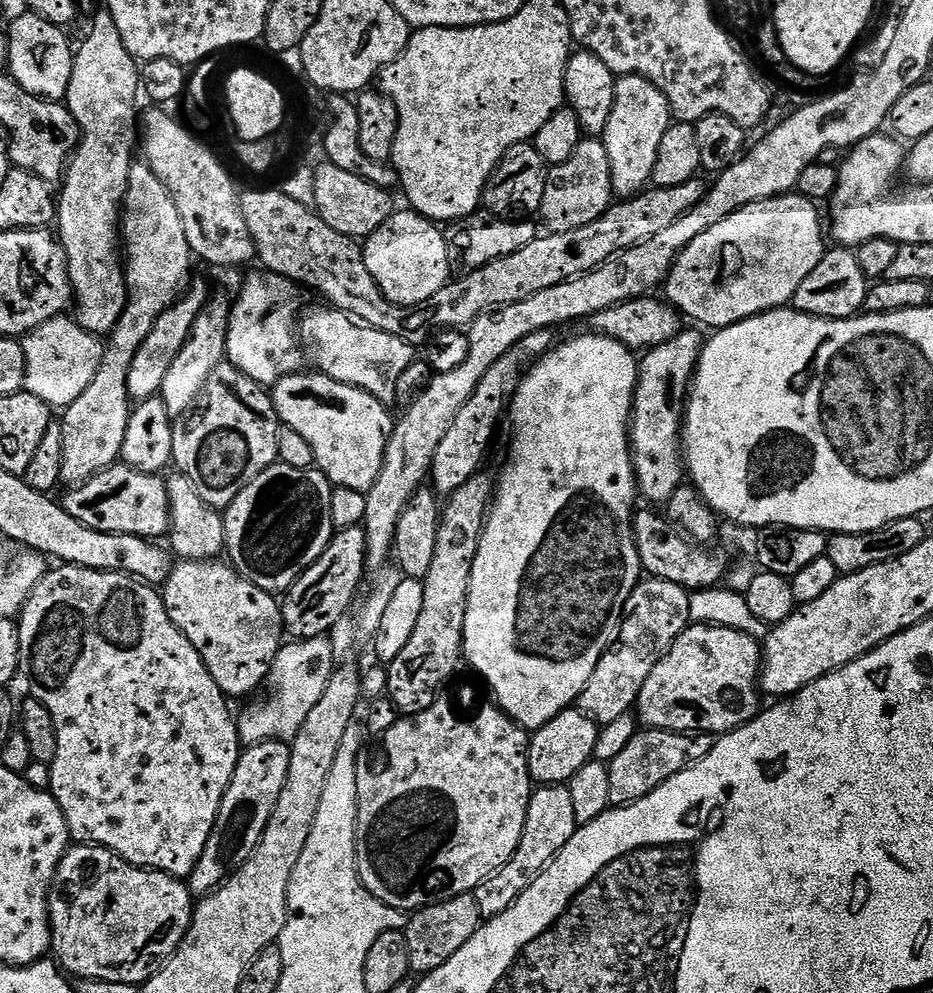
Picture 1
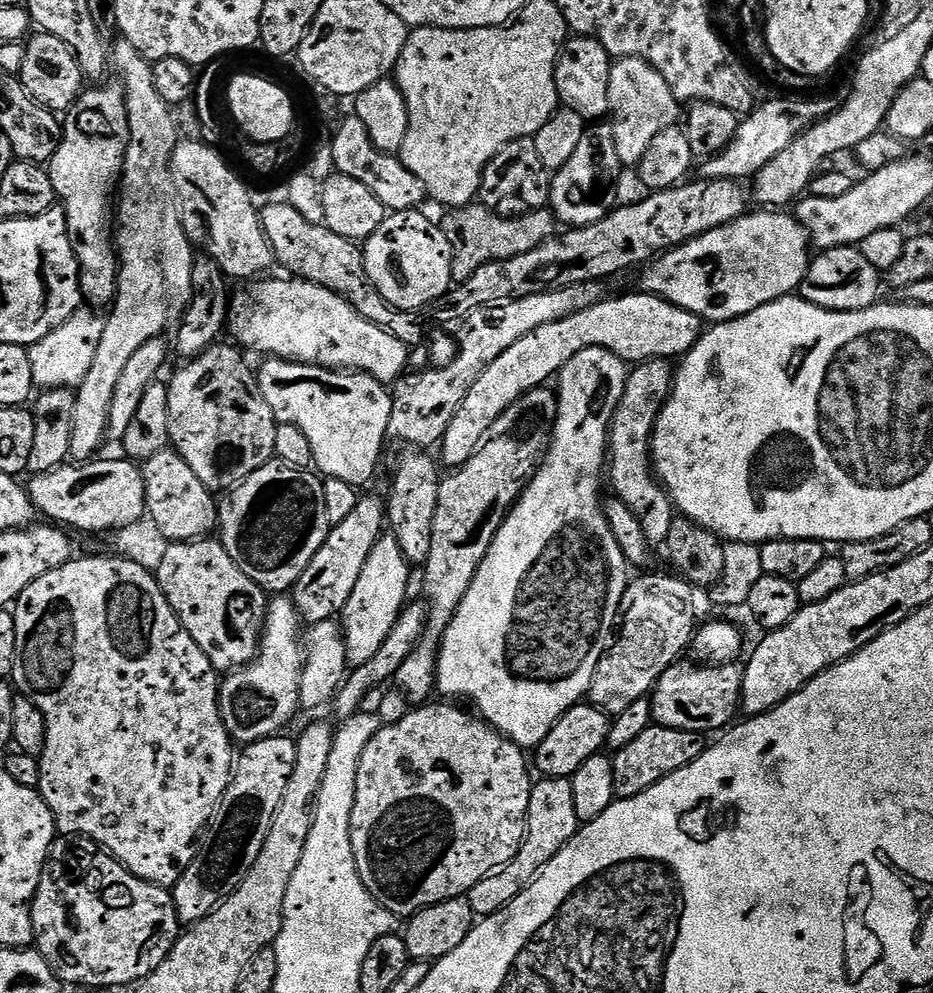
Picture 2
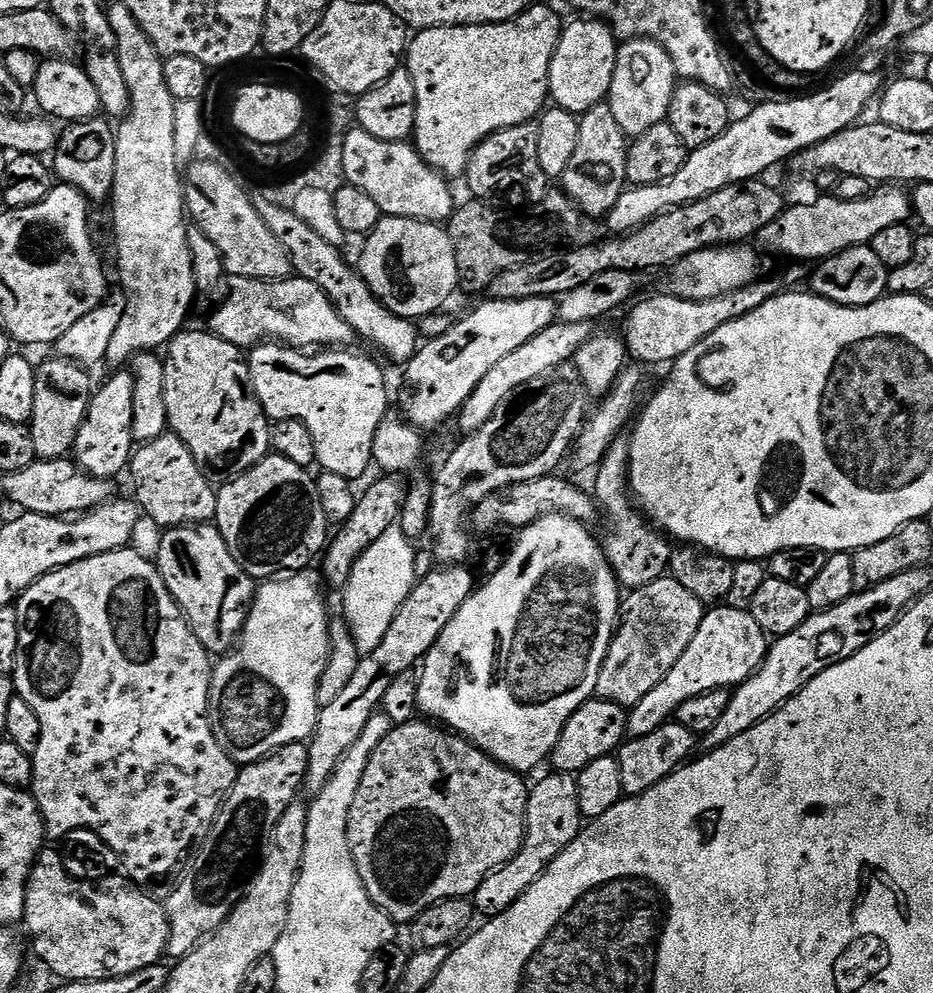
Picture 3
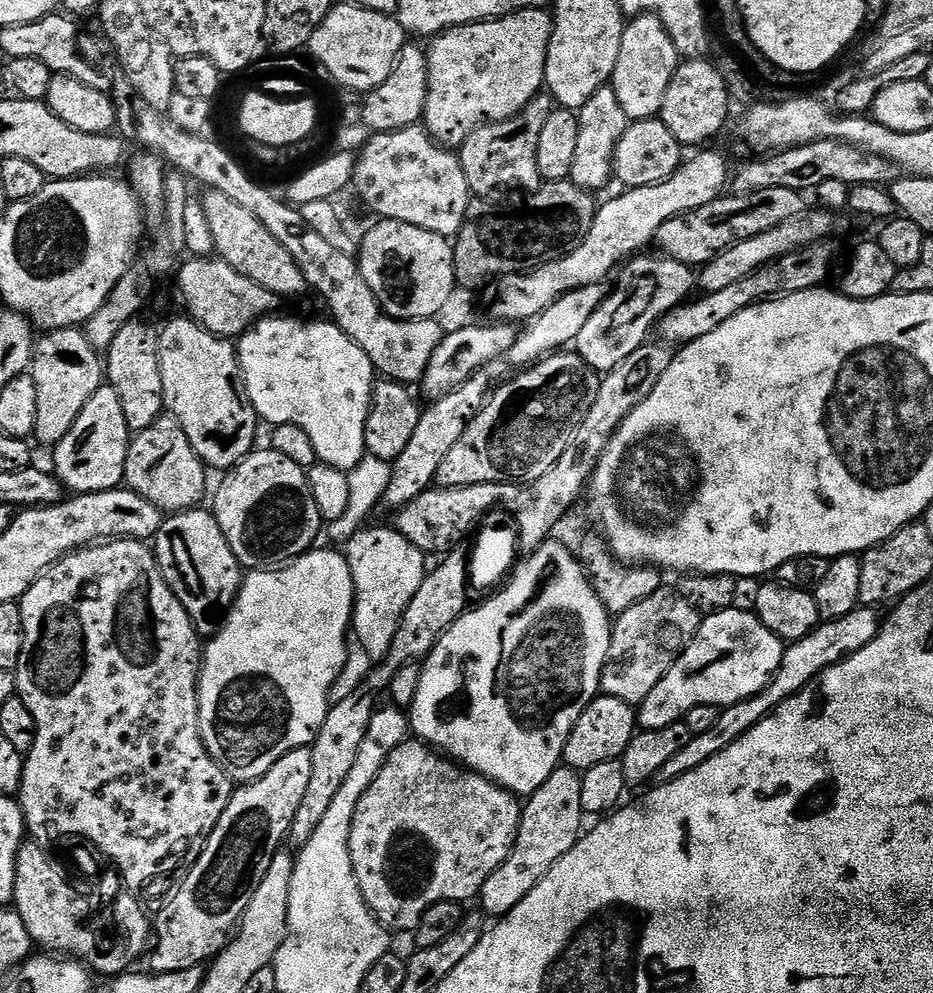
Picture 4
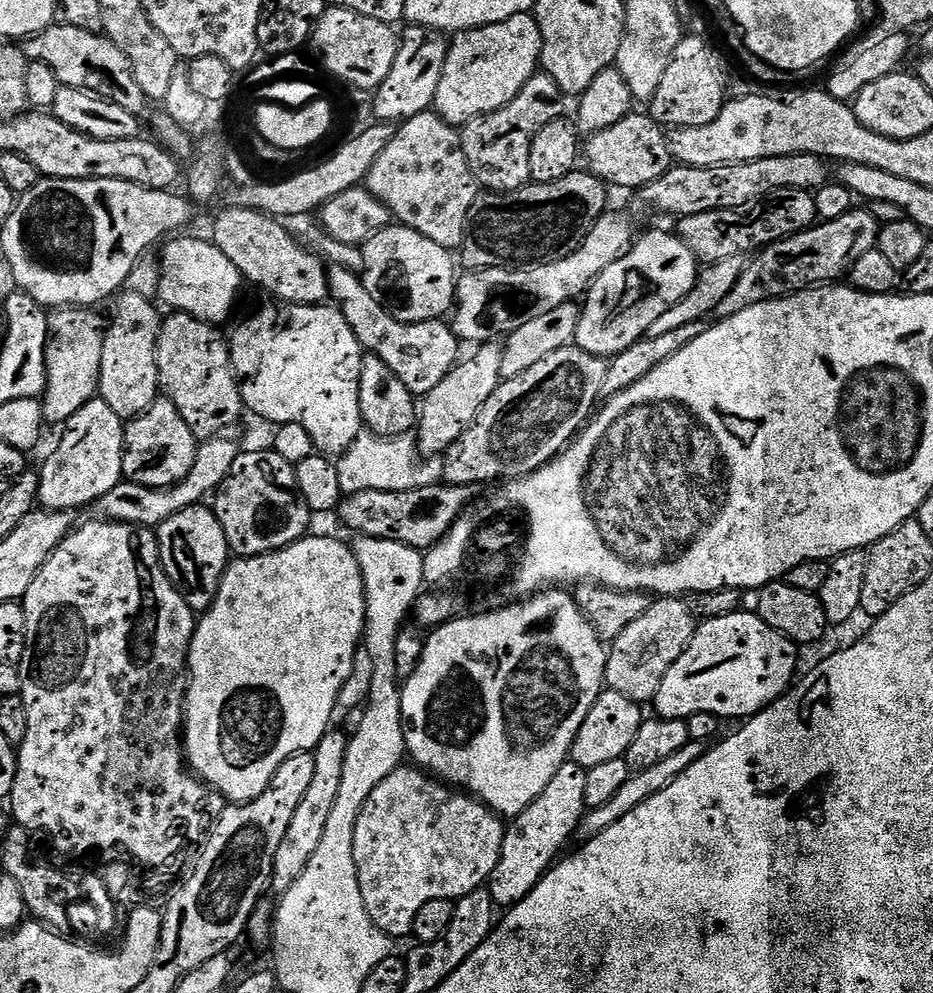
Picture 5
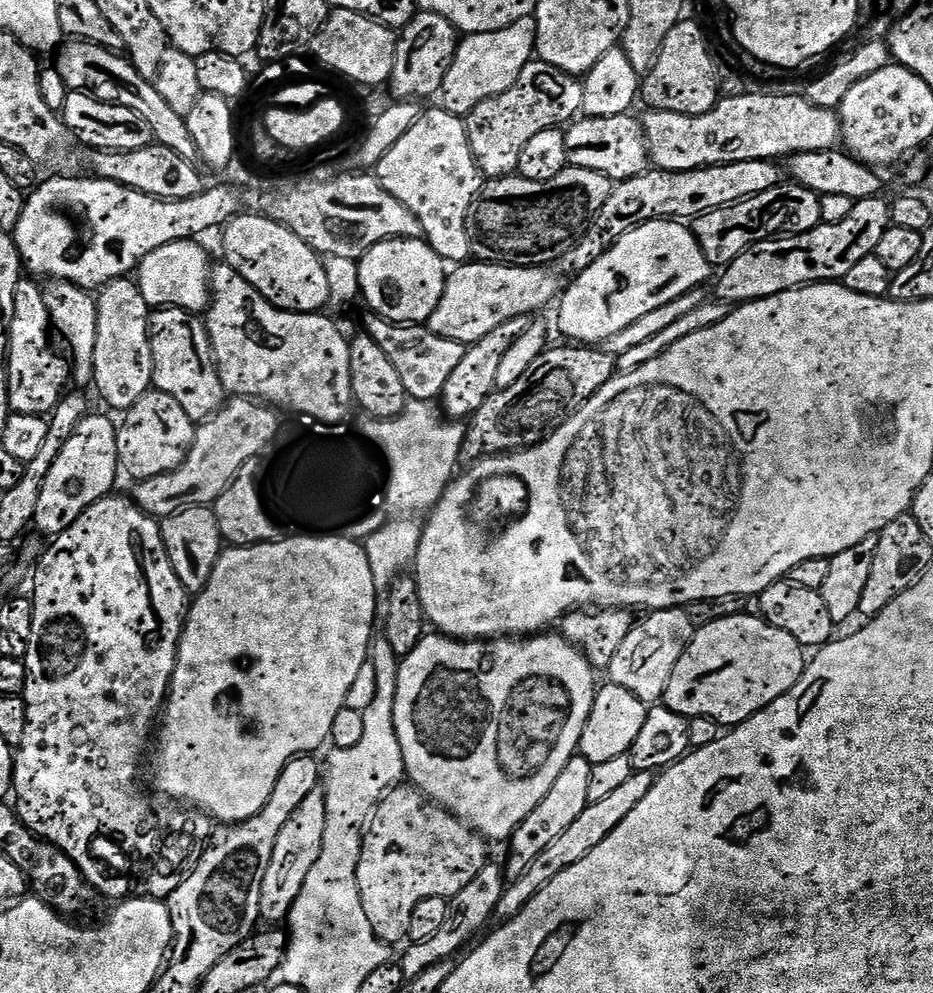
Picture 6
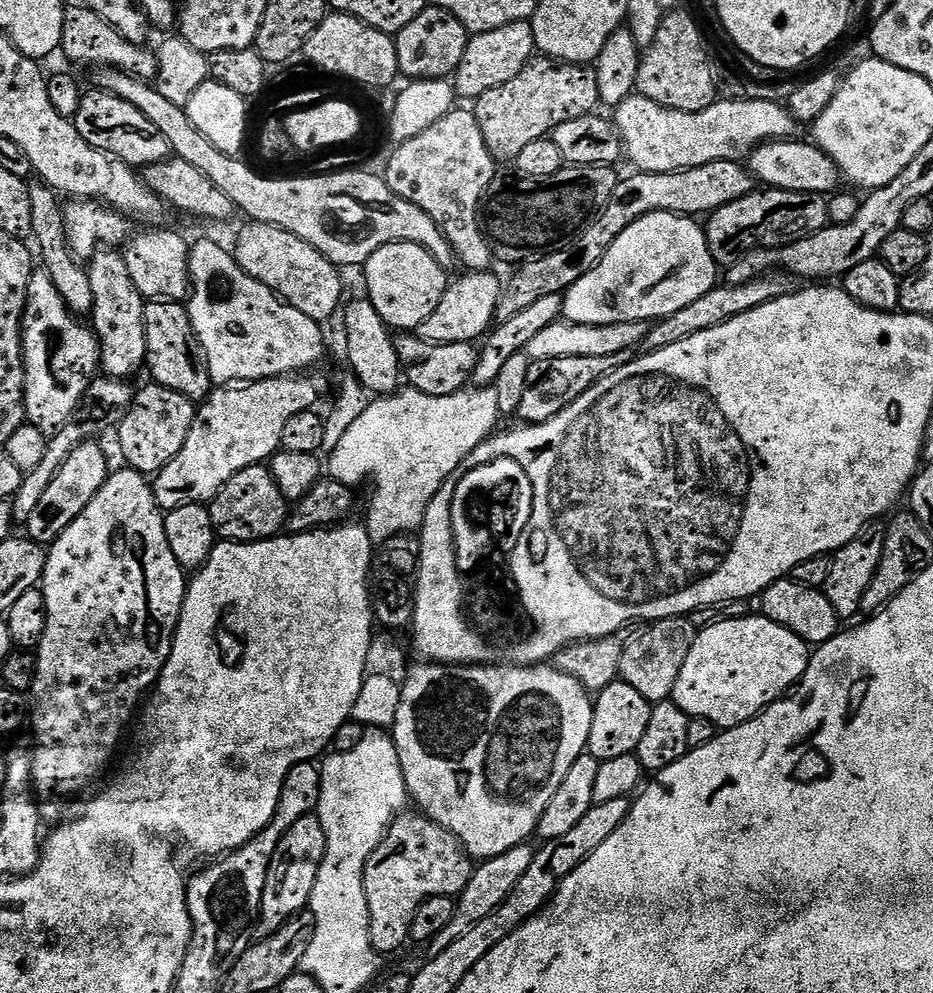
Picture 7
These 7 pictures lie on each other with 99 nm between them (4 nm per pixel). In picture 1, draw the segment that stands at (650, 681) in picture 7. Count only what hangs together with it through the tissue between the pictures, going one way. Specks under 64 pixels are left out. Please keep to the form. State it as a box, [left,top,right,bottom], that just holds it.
[575,579,690,725]

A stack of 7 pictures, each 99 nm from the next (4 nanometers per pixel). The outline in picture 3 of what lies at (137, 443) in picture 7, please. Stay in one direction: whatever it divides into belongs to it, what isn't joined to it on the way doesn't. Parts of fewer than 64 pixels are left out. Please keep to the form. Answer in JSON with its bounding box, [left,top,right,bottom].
[130,430,217,528]

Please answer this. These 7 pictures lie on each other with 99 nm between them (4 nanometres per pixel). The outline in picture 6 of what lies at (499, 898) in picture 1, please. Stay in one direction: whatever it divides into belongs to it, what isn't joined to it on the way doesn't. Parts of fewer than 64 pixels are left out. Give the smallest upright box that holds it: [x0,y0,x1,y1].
[506,754,592,881]

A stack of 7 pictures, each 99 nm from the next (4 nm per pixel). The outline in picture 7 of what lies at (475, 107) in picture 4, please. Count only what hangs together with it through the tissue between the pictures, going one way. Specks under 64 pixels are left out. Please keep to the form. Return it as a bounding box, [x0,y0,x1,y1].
[454,20,535,98]

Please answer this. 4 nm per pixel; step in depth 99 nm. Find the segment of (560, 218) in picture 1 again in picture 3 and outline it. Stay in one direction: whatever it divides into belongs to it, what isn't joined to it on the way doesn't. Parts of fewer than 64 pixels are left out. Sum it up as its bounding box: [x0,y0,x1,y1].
[558,102,630,218]

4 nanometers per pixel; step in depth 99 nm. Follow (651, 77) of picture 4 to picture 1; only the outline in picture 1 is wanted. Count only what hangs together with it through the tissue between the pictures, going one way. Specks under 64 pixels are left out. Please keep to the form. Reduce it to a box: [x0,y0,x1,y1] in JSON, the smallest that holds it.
[602,76,673,198]

